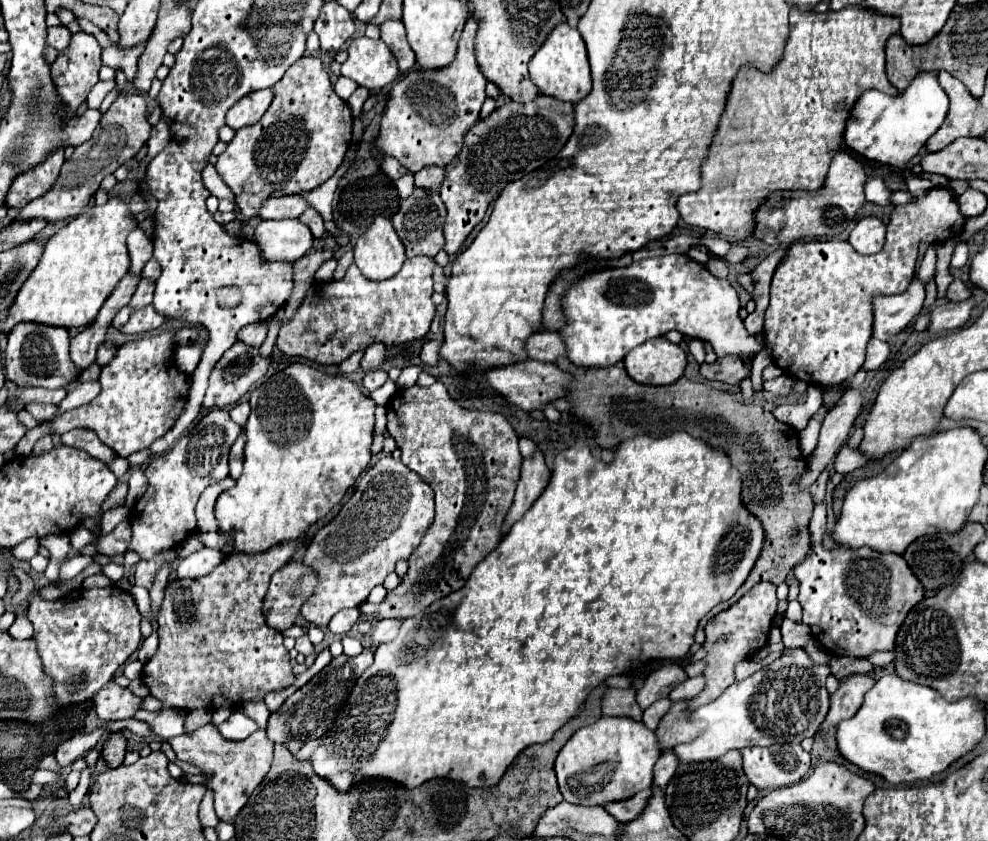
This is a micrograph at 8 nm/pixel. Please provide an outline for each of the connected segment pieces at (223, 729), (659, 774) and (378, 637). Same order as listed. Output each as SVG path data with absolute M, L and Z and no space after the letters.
M233 711L231 717L219 725L219 733L229 741L241 741L257 731L257 725L253 719L249 719L241 711Z
M665 751L665 753L659 757L657 765L655 765L655 781L653 781L653 785L657 785L657 787L667 787L667 783L669 783L669 779L673 777L677 765L679 765L679 759L673 755L673 751Z
M383 619L383 621L379 621L371 631L371 641L375 645L379 645L379 643L395 639L401 625L403 625L403 621L399 621L399 619Z

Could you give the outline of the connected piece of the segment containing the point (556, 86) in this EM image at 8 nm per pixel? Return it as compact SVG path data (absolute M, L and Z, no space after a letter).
M567 23L557 25L547 41L541 45L541 49L533 55L529 63L529 75L531 81L537 85L539 93L551 95L559 101L571 101L577 103L591 91L591 69L587 59L587 49L583 43L583 37L575 27L569 27Z

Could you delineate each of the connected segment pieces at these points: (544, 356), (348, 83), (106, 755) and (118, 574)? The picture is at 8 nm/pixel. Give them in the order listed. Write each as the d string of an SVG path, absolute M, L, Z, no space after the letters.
M541 331L531 335L527 341L527 353L529 353L529 359L553 363L555 359L565 357L563 335L559 331Z
M339 77L339 81L335 83L335 93L341 97L341 99L349 99L349 95L353 93L357 89L357 83L355 81L351 81L351 79L347 79L347 77Z
M119 731L119 733L111 733L109 735L109 741L105 745L105 749L101 751L101 757L105 759L107 767L109 769L115 769L123 763L123 757L125 757L125 735Z
M107 563L107 565L105 565L105 577L111 579L113 583L119 581L119 579L123 579L123 575L125 575L123 565L117 565L117 563Z

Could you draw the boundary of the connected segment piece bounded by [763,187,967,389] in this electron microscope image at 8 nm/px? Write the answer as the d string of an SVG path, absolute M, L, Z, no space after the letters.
M935 187L915 203L895 207L887 225L887 241L875 255L859 255L847 241L793 243L775 269L771 281L771 303L765 311L763 341L767 347L771 347L775 365L779 365L793 379L801 379L809 385L819 385L821 389L835 389L837 385L841 387L841 383L853 377L865 361L865 347L873 329L871 297L903 293L915 277L919 241L943 243L947 239L955 239L961 233L965 221L967 217L963 217L959 211L955 195L949 189Z

